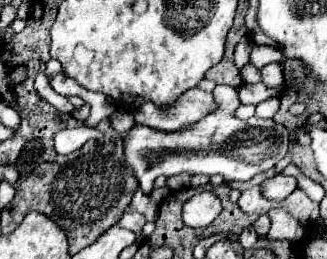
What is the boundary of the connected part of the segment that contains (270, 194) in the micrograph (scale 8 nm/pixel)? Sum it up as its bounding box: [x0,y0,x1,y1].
[261,174,297,200]

